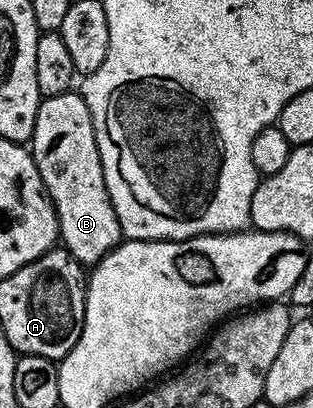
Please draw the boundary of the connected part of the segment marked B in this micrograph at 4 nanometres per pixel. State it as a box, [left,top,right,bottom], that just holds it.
[30,92,122,267]

